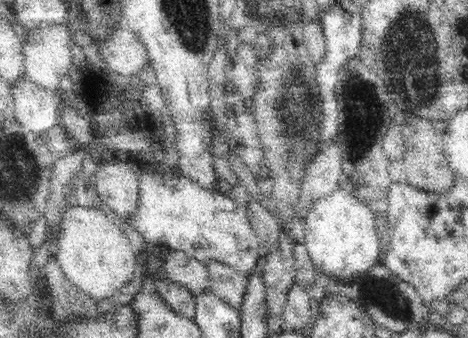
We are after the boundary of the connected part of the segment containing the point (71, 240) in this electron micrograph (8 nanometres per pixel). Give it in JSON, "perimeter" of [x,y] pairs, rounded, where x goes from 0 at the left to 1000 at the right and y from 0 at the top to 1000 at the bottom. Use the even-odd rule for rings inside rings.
{"perimeter":[[[145,609],[132,627],[132,657],[124,672],[118,772],[130,790],[135,811],[173,867],[190,876],[199,891],[237,885],[246,864],[271,846],[299,814],[295,784],[301,760],[284,746],[284,728],[269,683],[259,680],[233,639],[212,615]]]}

